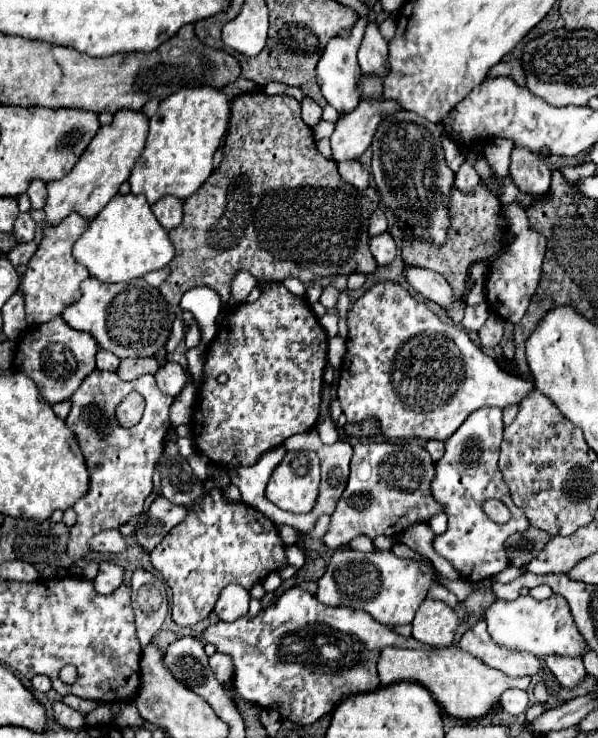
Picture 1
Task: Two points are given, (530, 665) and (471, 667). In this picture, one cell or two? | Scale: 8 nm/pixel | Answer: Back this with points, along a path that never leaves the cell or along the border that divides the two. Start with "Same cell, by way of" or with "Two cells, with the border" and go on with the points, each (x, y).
Two cells, with the border (452, 647), (471, 654), (471, 656), (478, 658), (487, 666), (495, 670), (501, 670), (507, 676), (531, 677)

